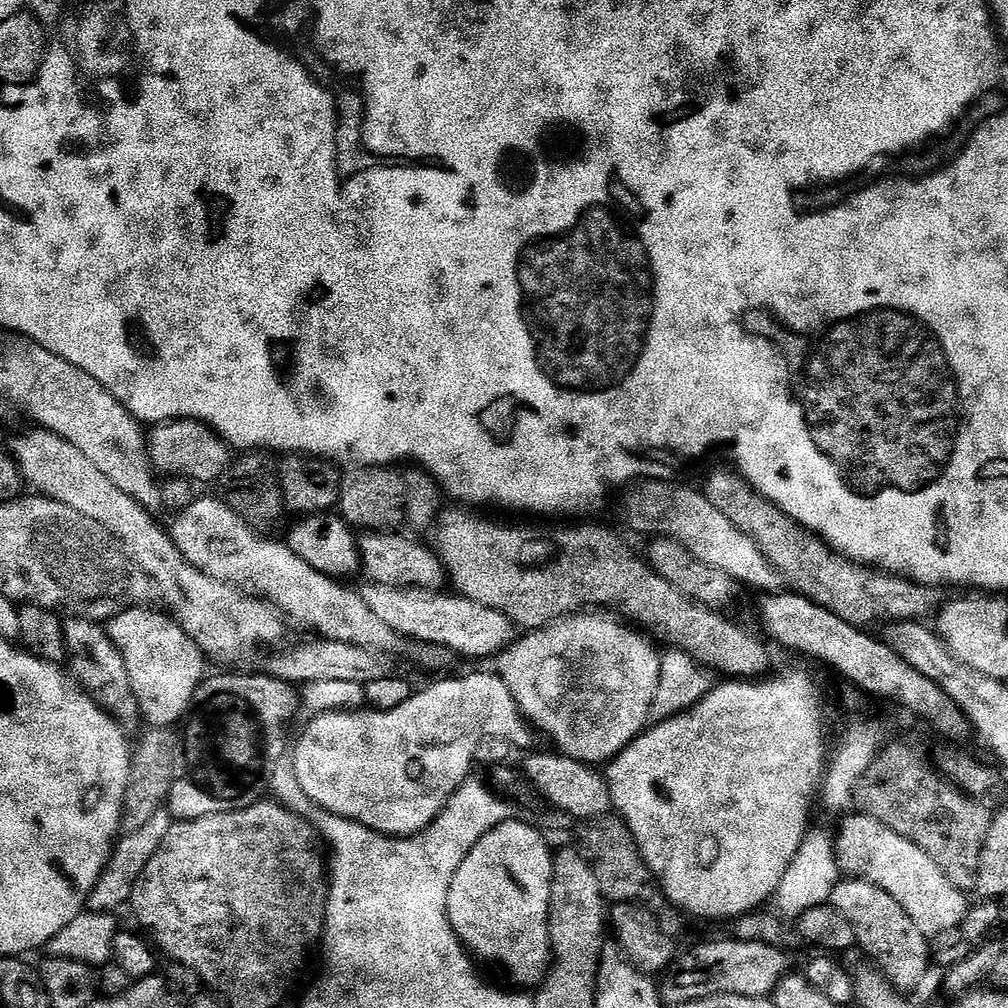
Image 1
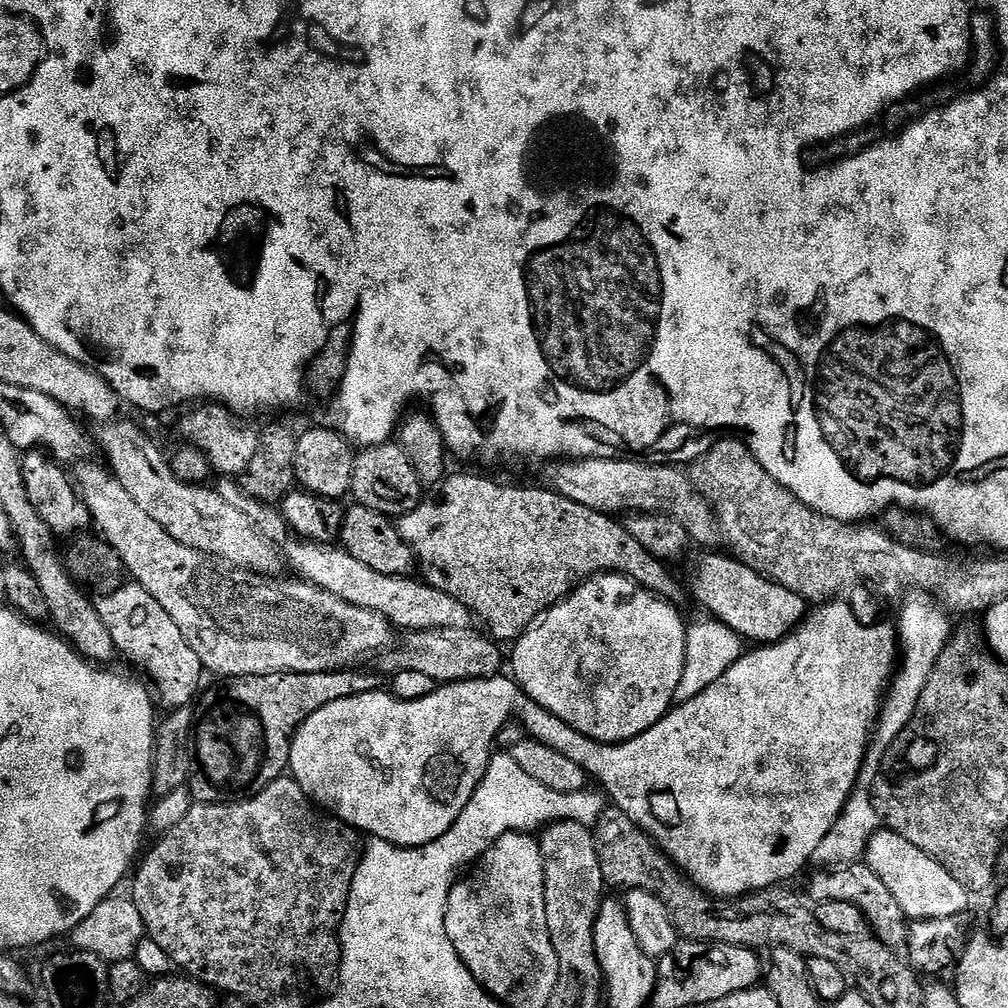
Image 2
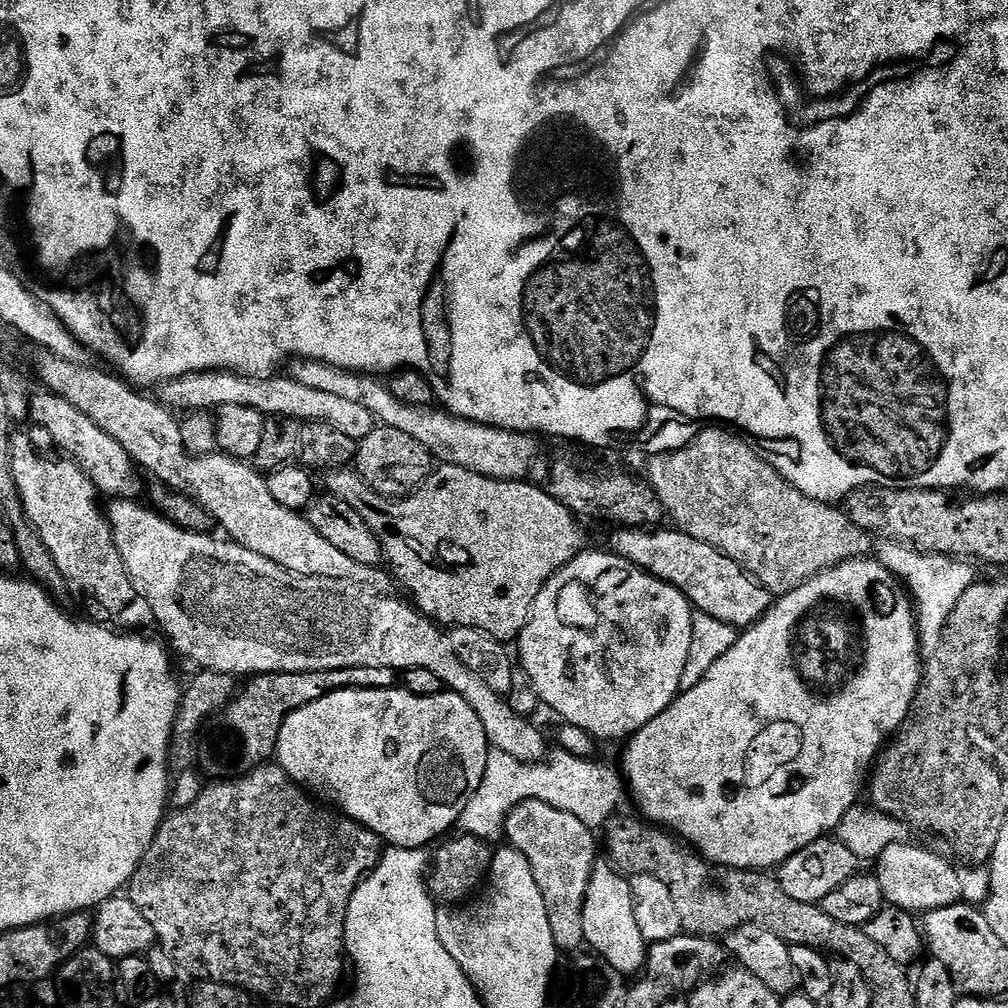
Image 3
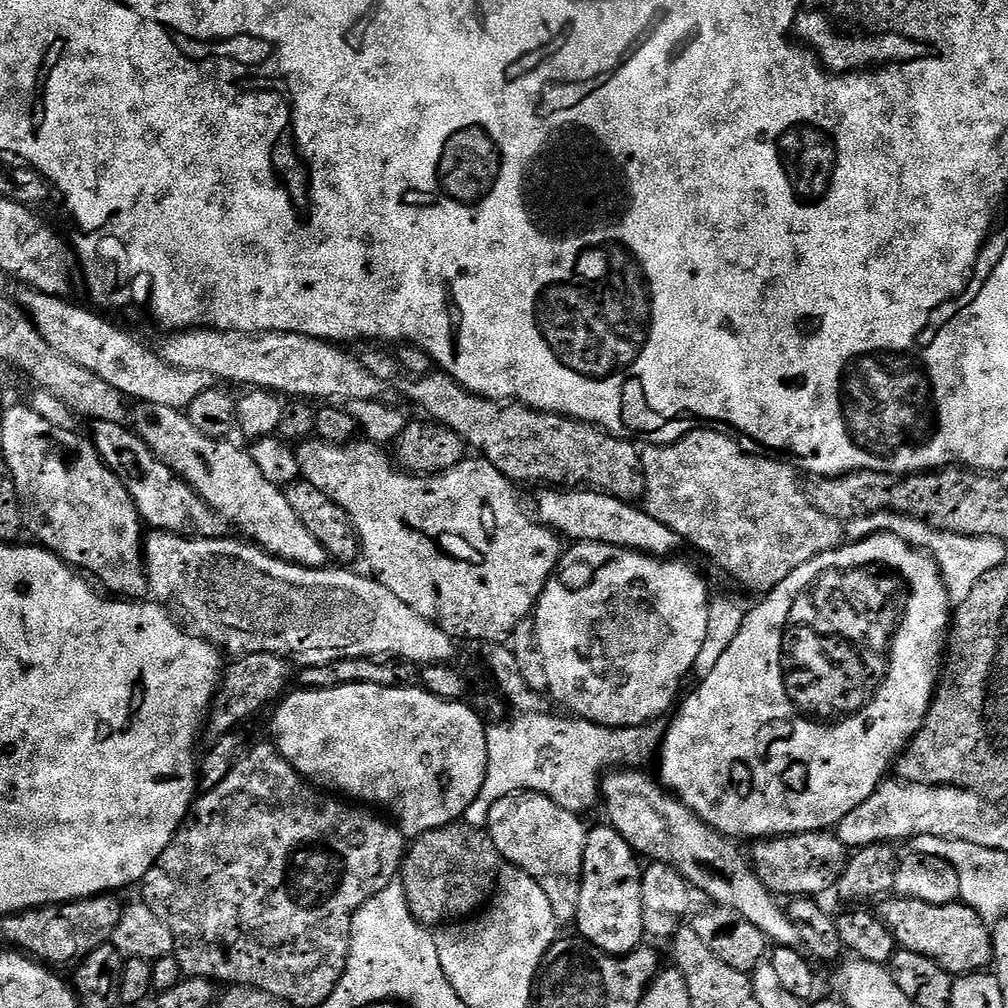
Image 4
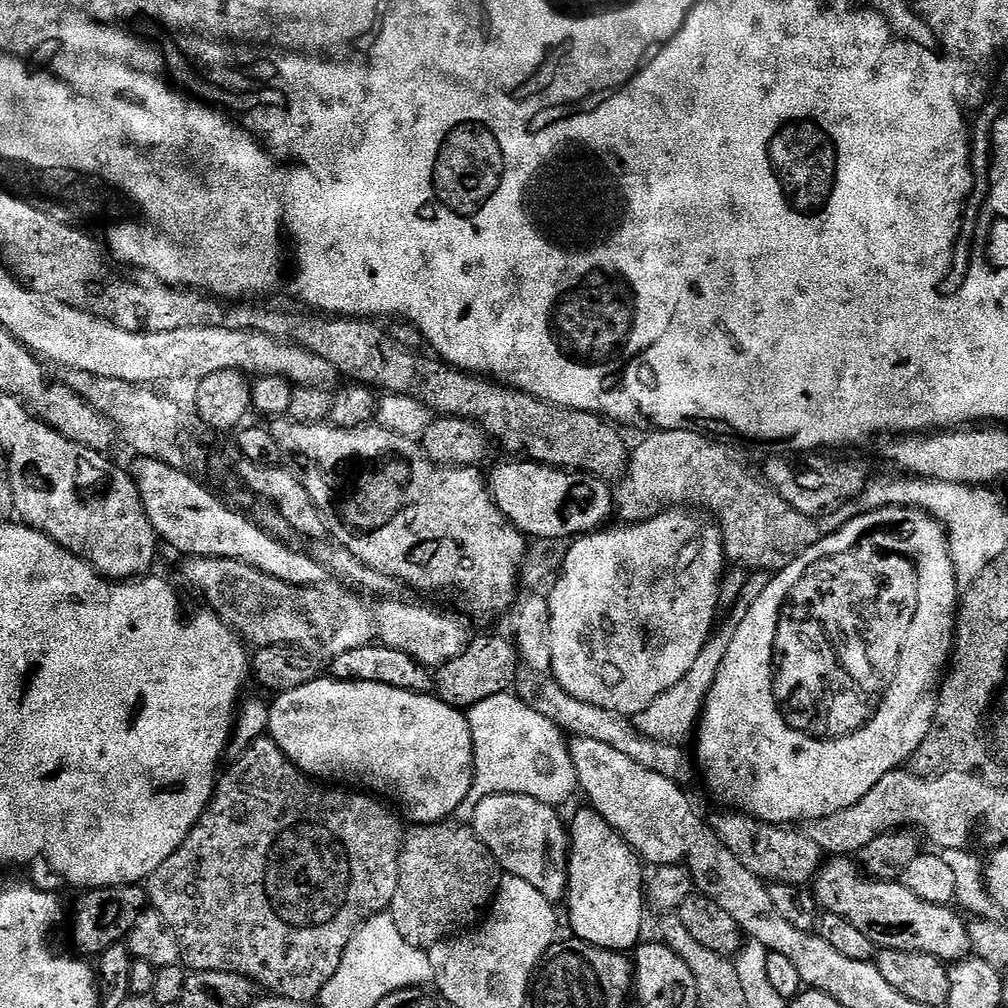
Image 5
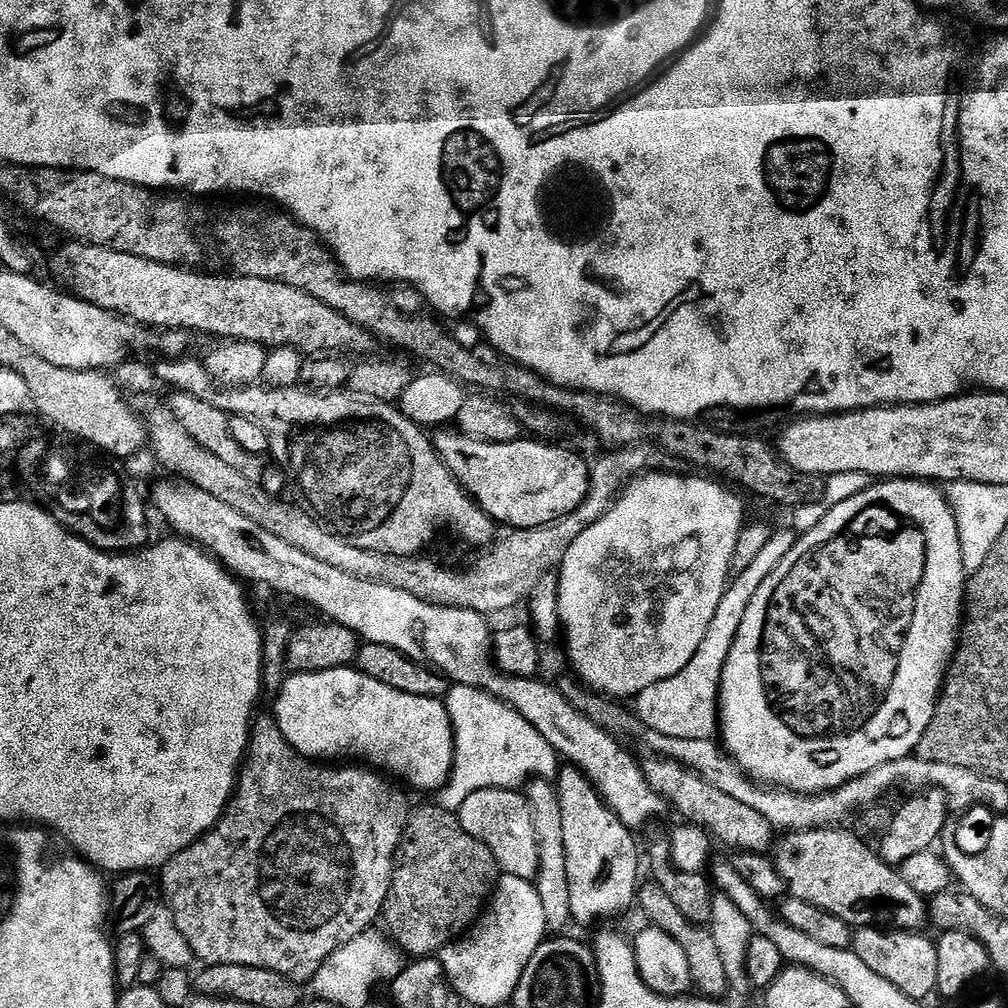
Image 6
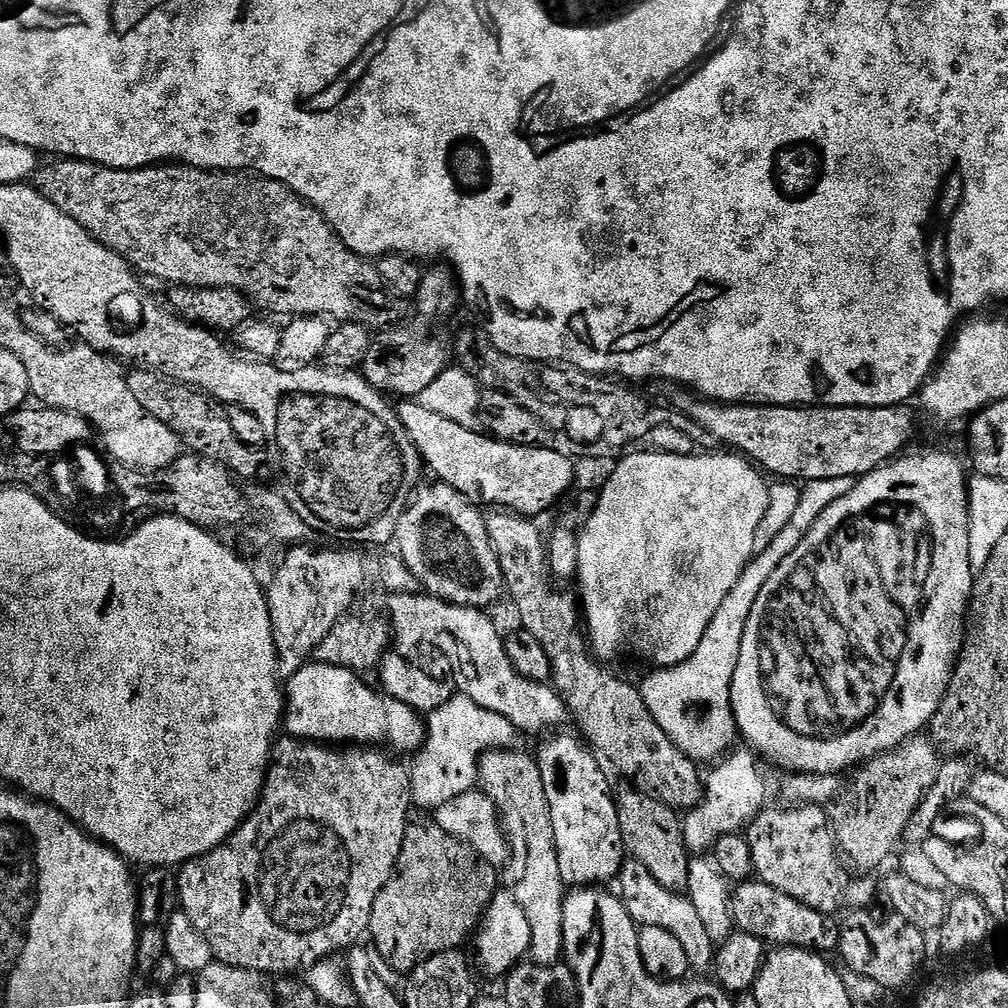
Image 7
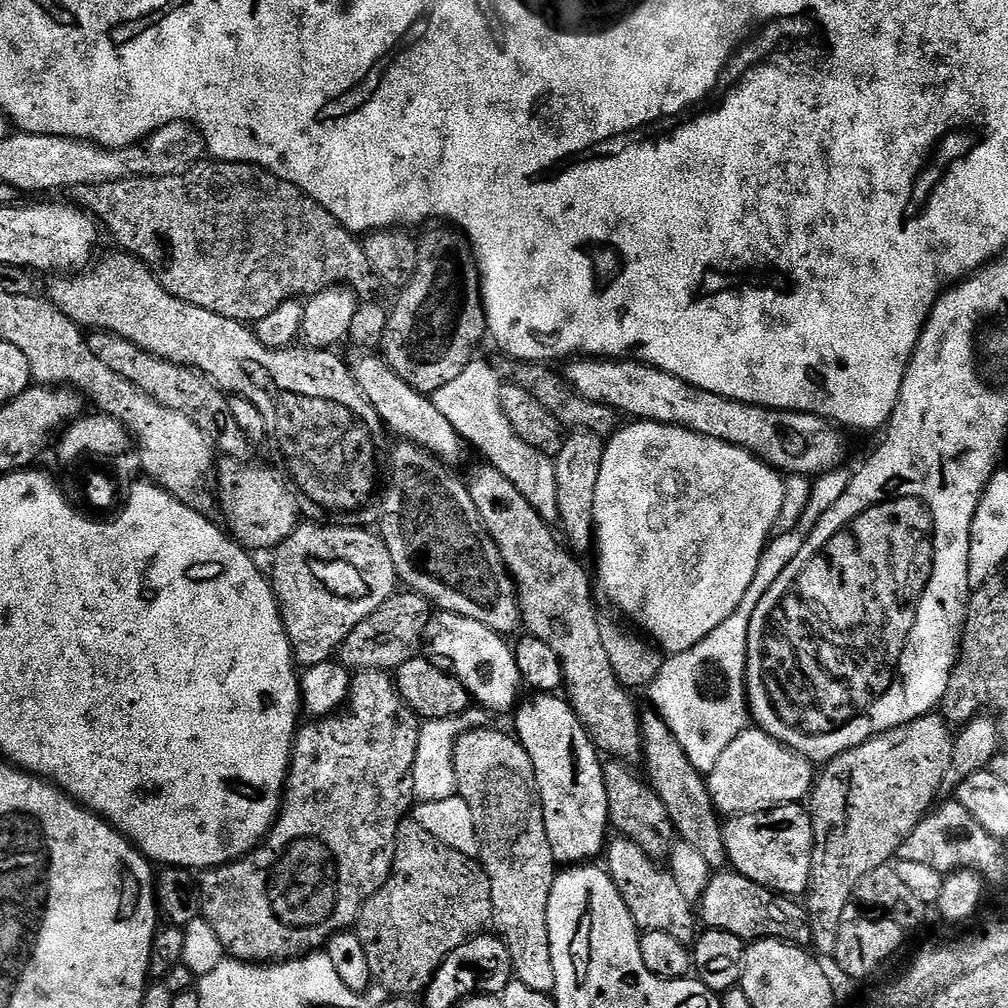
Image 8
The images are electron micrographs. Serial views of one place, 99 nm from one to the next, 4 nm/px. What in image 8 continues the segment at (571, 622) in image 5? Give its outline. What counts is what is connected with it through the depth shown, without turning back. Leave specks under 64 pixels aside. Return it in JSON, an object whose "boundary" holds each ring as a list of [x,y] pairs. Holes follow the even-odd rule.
{"boundary":[[[636,420],[628,422],[625,428],[624,425],[617,427],[607,437],[602,454],[602,470],[598,474],[598,490],[594,490],[594,552],[595,555],[600,555],[596,560],[595,575],[598,577],[599,591],[601,588],[608,595],[609,602],[622,615],[629,616],[641,628],[639,631],[654,641],[655,647],[668,654],[690,650],[698,642],[702,642],[702,638],[722,626],[722,622],[726,622],[726,618],[730,618],[734,610],[738,610],[738,602],[742,602],[746,590],[750,590],[750,582],[754,582],[754,574],[758,570],[764,549],[773,535],[772,527],[778,518],[778,510],[782,510],[783,497],[784,481],[781,473],[744,448],[727,444],[718,438],[706,438],[688,428],[681,428],[679,424],[656,424],[652,420]]]}

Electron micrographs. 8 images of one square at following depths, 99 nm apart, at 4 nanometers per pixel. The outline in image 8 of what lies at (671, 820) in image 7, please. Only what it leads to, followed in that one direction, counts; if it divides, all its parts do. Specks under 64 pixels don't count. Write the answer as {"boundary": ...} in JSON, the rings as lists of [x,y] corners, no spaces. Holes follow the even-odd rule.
{"boundary":[[[609,759],[604,764],[604,781],[606,782],[606,802],[608,818],[613,829],[616,828],[625,840],[632,840],[651,860],[660,862],[667,857],[674,841],[677,839],[676,827],[670,822],[670,814],[666,814],[666,806],[662,806],[662,798],[653,790],[651,784],[635,776],[629,765]]]}

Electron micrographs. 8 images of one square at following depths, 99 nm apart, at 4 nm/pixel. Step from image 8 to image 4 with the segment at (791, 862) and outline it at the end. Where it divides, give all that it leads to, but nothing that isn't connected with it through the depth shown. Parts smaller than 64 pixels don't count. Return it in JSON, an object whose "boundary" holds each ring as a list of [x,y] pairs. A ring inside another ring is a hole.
{"boundary":[[[888,898],[880,906],[880,919],[888,925],[903,951],[922,954],[938,962],[938,966],[942,966],[942,970],[946,970],[953,978],[985,971],[993,963],[989,925],[969,904],[927,904],[921,900]]]}

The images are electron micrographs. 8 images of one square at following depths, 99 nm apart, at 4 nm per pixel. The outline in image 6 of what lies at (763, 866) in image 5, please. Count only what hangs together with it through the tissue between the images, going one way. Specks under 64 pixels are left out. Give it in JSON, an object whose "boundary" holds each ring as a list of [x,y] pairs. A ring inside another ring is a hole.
{"boundary":[[[648,758],[642,764],[646,782],[650,782],[653,790],[664,799],[665,805],[672,808],[681,817],[681,821],[695,824],[696,827],[704,829],[713,841],[725,844],[736,852],[762,852],[771,853],[774,848],[774,829],[758,810],[750,810],[750,806],[742,806],[730,794],[722,794],[710,782],[702,779],[698,773],[682,766],[673,760],[661,760],[659,758]]]}

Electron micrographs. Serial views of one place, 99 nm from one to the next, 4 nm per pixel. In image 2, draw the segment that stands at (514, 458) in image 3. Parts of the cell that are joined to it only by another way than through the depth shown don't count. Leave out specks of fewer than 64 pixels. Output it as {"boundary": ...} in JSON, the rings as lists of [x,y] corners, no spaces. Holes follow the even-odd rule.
{"boundary":[[[609,454],[606,456],[591,456],[589,460],[569,460],[565,459],[563,462],[556,462],[551,465],[552,468],[552,481],[550,481],[551,487],[558,494],[562,494],[566,498],[570,498],[574,502],[578,502],[582,506],[590,506],[590,510],[598,510],[599,512],[606,512],[609,514],[620,514],[616,512],[624,512],[623,514],[655,514],[658,516],[670,516],[673,520],[682,525],[688,531],[689,541],[693,545],[695,544],[720,544],[722,537],[720,534],[719,527],[716,522],[716,513],[712,511],[711,504],[692,487],[691,483],[686,479],[685,473],[684,476],[676,468],[667,468],[664,464],[648,464],[652,462],[645,462],[640,458],[628,458],[632,460],[615,460],[615,455]]]}

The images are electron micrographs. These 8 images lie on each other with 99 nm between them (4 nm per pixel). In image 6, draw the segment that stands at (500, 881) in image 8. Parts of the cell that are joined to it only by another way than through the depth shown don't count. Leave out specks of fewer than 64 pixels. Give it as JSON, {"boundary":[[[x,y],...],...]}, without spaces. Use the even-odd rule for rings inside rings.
{"boundary":[[[537,778],[527,785],[526,797],[532,811],[532,821],[540,851],[540,873],[534,881],[536,890],[542,898],[542,910],[546,910],[549,929],[564,930],[572,920],[572,911],[570,910],[570,882],[566,878],[566,846],[562,842],[560,794],[555,783]]]}

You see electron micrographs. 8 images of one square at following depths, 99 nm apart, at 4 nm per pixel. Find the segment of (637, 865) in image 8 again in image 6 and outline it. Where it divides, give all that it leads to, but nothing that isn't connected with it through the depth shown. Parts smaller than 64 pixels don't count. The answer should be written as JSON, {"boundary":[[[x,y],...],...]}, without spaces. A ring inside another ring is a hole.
{"boundary":[[[654,882],[646,884],[639,889],[638,908],[644,911],[644,916],[648,919],[645,921],[651,927],[670,934],[670,938],[674,938],[674,942],[678,942],[678,946],[682,946],[682,950],[686,954],[686,962],[690,962],[693,989],[704,998],[727,997],[726,969],[724,969],[722,957],[720,957],[718,946],[714,943],[711,931],[703,924],[690,922],[690,918],[686,918],[686,914],[679,912],[678,906],[674,906],[674,901],[666,895],[666,890],[662,890]]]}

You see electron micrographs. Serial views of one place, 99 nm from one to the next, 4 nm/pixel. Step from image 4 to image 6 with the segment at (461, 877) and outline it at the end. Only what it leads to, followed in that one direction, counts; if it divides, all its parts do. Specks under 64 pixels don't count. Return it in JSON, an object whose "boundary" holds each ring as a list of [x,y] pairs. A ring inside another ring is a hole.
{"boundary":[[[445,808],[411,809],[408,824],[404,828],[404,839],[396,849],[396,867],[392,870],[392,885],[384,903],[383,923],[388,923],[391,939],[409,957],[428,958],[439,953],[441,948],[460,939],[486,908],[486,901],[496,890],[496,881],[502,873],[494,854],[478,838],[466,834],[459,819]]]}

